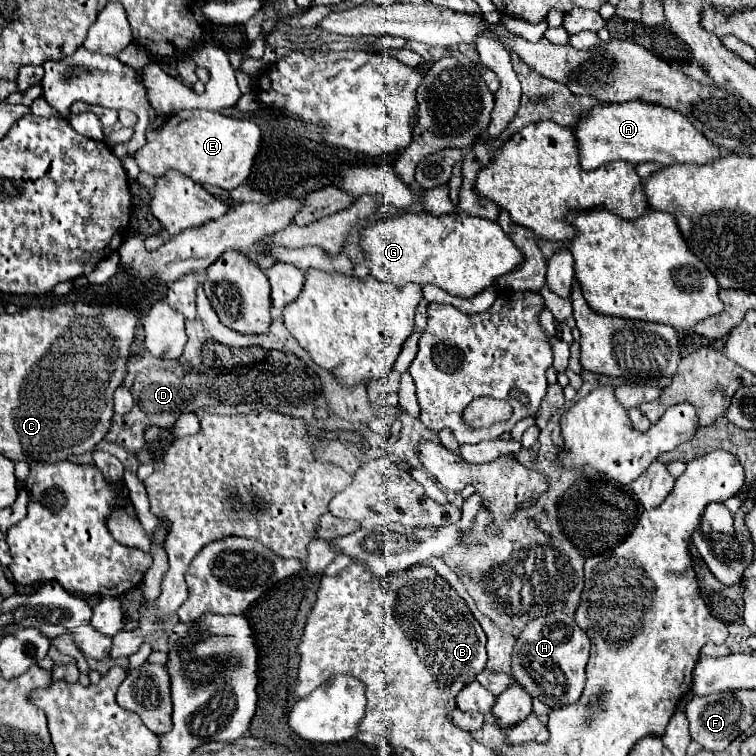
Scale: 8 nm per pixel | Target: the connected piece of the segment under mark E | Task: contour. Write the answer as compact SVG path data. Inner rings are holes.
M181 110L159 130L147 130L145 136L145 146L135 152L135 162L143 172L161 178L169 170L177 170L199 184L209 182L231 190L247 180L259 150L261 132L251 120L237 120L211 110Z

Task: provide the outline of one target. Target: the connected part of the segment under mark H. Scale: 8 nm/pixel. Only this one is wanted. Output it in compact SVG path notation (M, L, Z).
M551 612L531 620L515 640L511 676L523 686L523 690L541 700L551 708L561 708L563 704L573 704L579 700L585 684L585 666L589 660L591 640L575 624L573 616L565 612Z

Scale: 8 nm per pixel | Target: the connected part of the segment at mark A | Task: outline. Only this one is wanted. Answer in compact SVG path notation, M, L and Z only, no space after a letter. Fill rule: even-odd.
M647 102L597 104L579 116L573 134L579 142L579 164L583 170L595 170L601 164L615 160L625 160L631 164L661 162L663 166L671 166L681 162L707 164L721 156L719 148L701 136L701 132L695 132L693 124L685 116Z

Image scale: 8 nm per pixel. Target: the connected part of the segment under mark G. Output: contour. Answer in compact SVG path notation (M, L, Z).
M403 212L393 218L375 220L361 230L359 246L371 276L393 284L435 284L461 298L473 298L491 286L497 276L511 272L523 260L497 222L461 212L443 216Z

